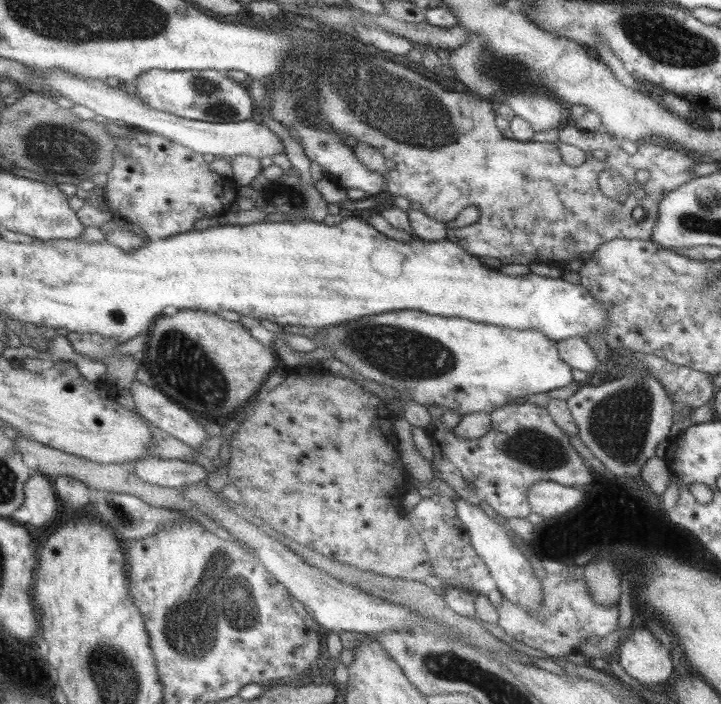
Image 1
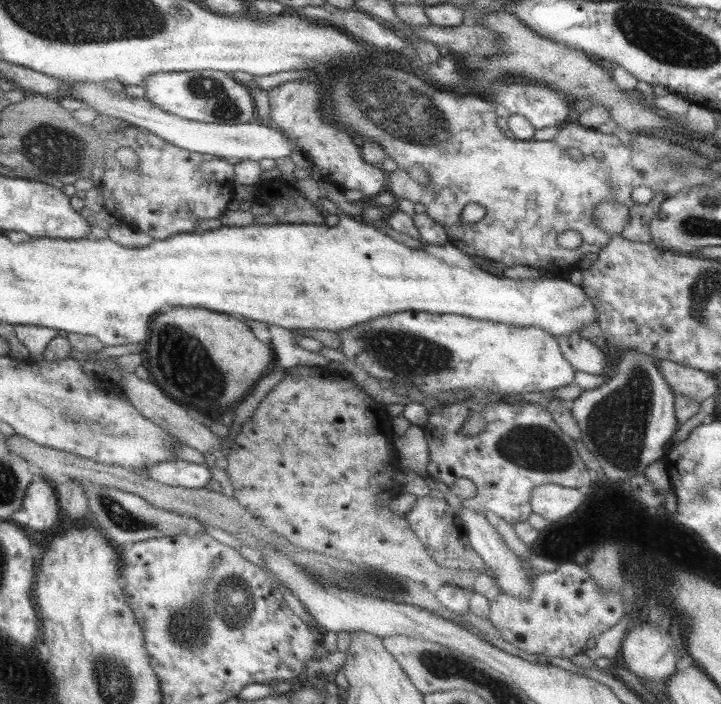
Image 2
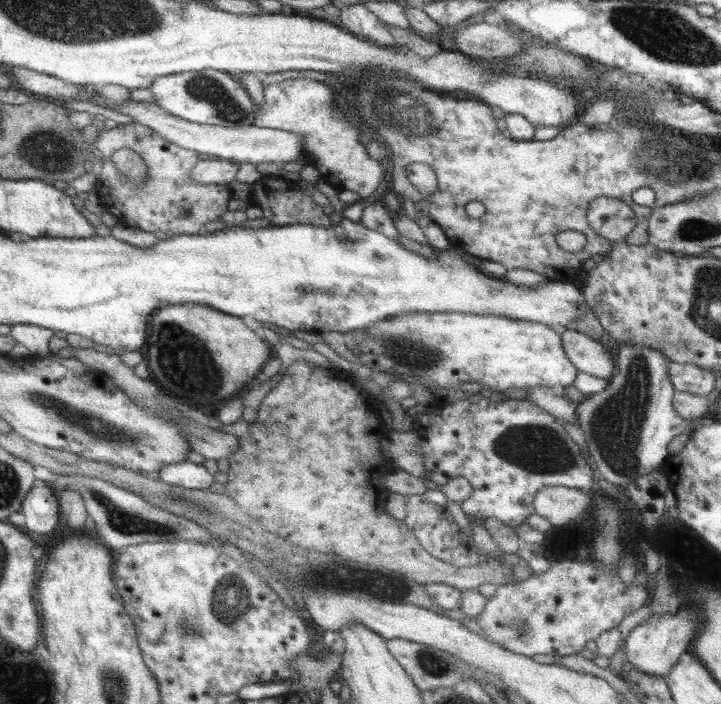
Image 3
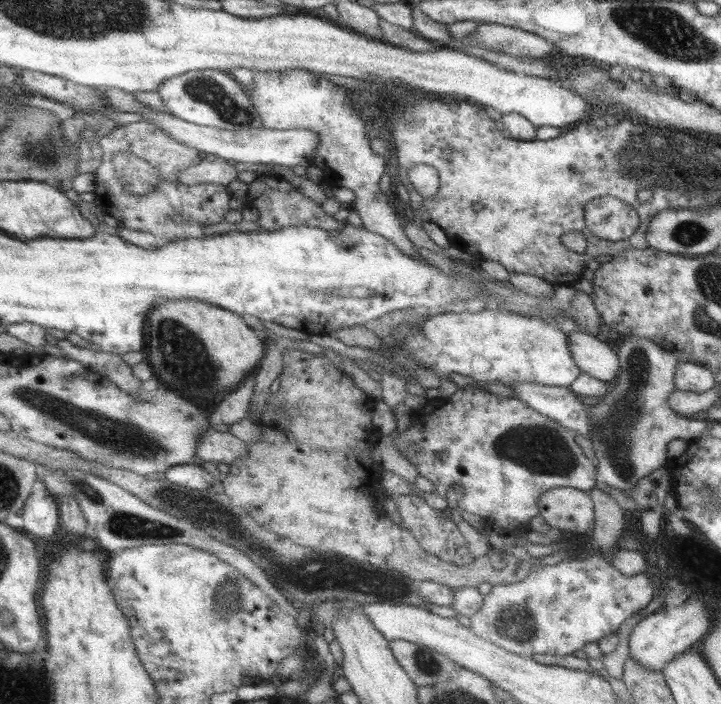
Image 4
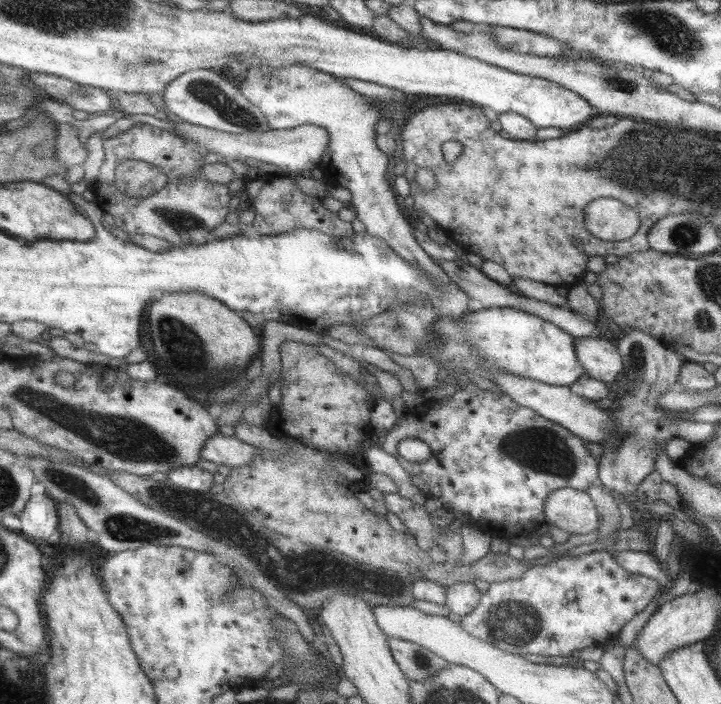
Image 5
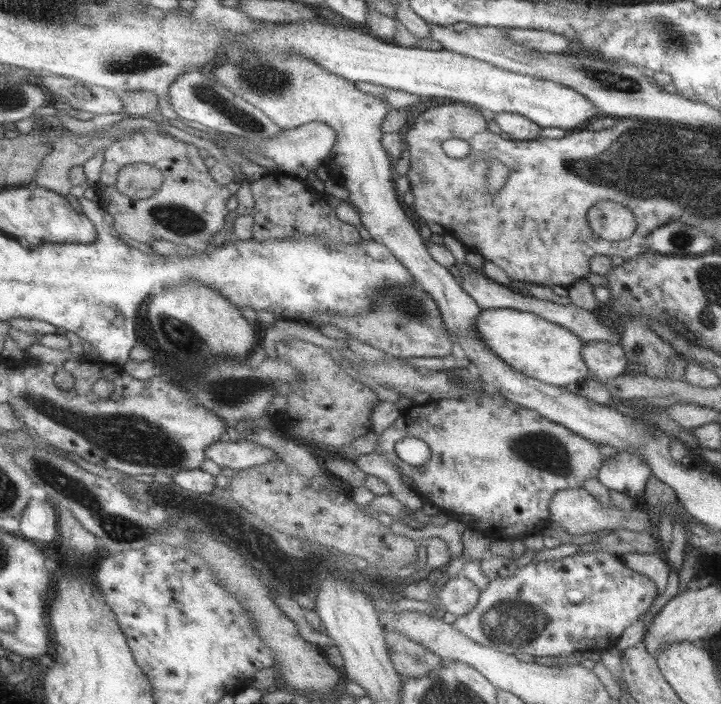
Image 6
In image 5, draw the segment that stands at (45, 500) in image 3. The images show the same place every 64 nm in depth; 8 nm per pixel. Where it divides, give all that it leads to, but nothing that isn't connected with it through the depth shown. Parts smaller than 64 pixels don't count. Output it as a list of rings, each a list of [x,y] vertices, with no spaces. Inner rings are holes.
[[[45,492],[40,495],[33,495],[26,506],[26,509],[19,516],[21,528],[25,536],[37,540],[49,540],[57,536],[60,531],[60,514],[58,503]]]

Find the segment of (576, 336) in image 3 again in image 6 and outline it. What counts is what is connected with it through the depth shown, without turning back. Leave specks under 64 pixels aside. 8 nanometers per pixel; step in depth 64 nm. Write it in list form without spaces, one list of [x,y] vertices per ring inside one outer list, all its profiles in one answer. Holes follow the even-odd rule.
[[[584,342],[581,346],[581,360],[586,364],[590,377],[607,382],[617,375],[628,373],[623,351],[611,342]]]

